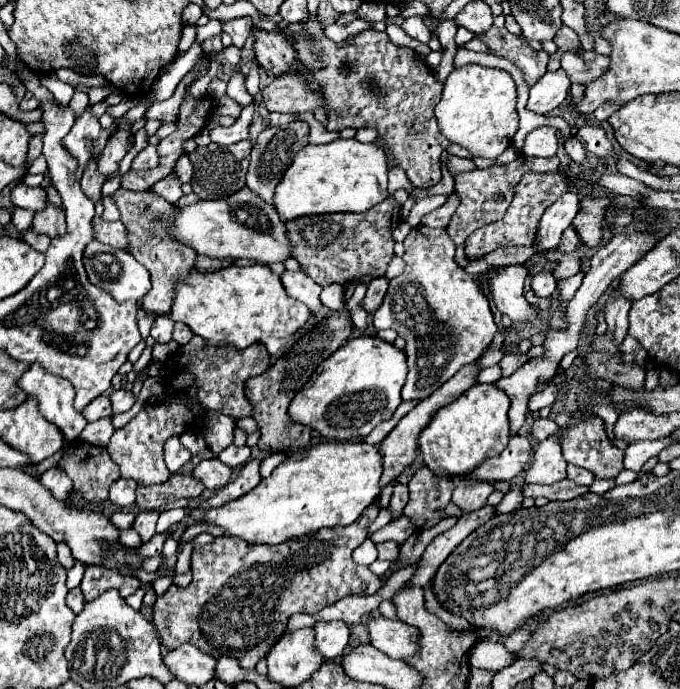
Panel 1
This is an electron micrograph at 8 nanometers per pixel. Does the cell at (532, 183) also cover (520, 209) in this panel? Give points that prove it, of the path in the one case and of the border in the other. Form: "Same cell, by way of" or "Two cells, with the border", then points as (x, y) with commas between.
Same cell, by way of (518, 208)

